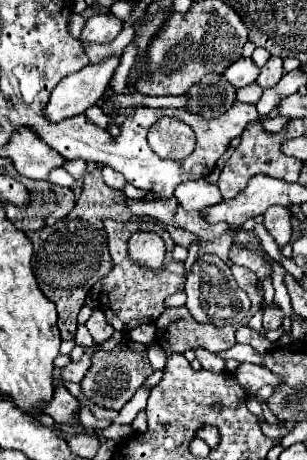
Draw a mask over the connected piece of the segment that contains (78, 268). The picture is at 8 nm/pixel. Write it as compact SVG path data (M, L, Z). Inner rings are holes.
M94 168L84 176L82 194L78 196L76 208L62 222L26 234L34 246L32 268L38 286L58 308L58 328L62 340L74 338L78 326L76 316L84 306L86 296L90 294L92 286L112 270L112 258L106 246L102 220L138 220L138 216L134 216L126 206L126 200L128 198L124 192L110 188L102 180L100 168Z

